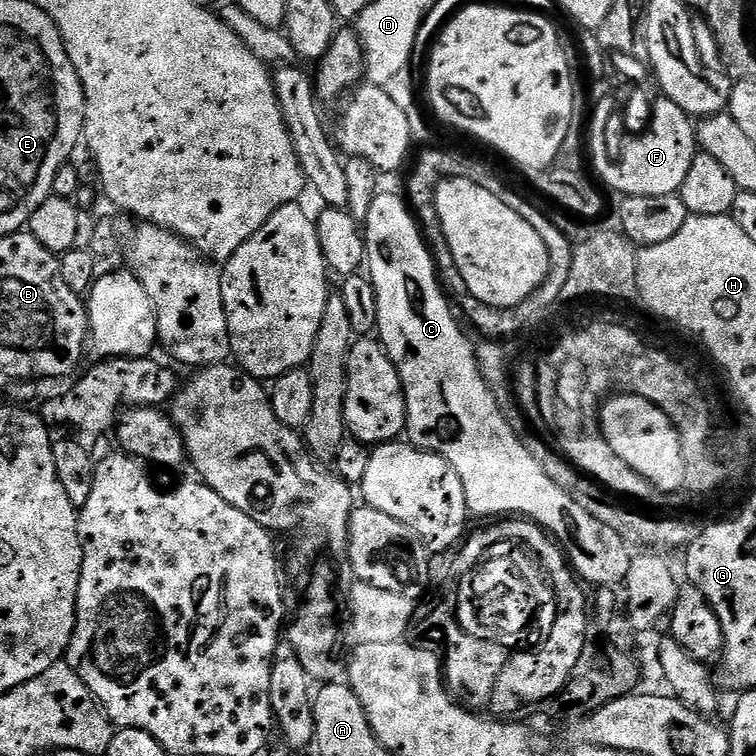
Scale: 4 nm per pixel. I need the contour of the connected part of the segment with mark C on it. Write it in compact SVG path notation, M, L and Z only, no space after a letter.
M384 191L377 194L370 206L370 214L362 222L362 231L366 276L372 281L375 292L378 339L394 362L404 387L404 401L408 407L407 439L417 448L437 452L456 471L458 478L462 478L462 490L466 490L468 511L473 517L504 518L509 514L519 514L535 521L555 537L581 581L589 580L592 586L623 585L634 557L624 545L625 537L598 522L598 518L590 515L581 504L574 502L574 498L570 498L570 494L566 494L564 488L553 482L540 461L530 454L521 433L511 428L490 386L483 380L473 341L468 341L467 334L456 321L457 313L436 275L431 251L405 197Z

